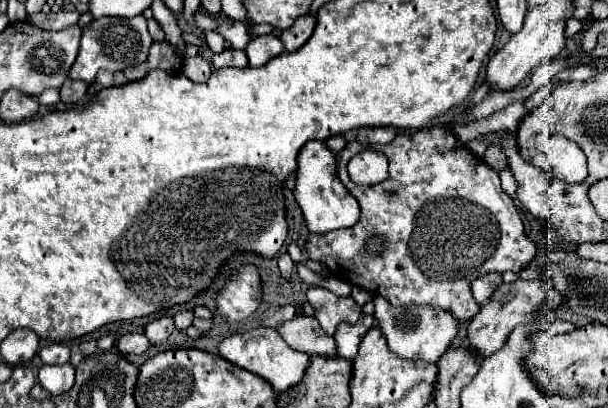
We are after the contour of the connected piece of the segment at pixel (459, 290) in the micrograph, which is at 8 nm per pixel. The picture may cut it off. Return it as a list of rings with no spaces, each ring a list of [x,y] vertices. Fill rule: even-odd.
[[[443,126],[423,128],[413,134],[397,134],[393,142],[373,148],[387,156],[389,178],[375,186],[357,186],[347,174],[347,162],[367,148],[357,140],[349,142],[337,154],[337,170],[343,186],[359,202],[361,218],[353,228],[335,230],[329,234],[309,234],[309,258],[327,264],[335,278],[361,286],[371,294],[381,294],[395,306],[421,304],[447,310],[459,322],[471,320],[479,312],[479,304],[471,294],[471,280],[487,272],[519,272],[529,266],[537,252],[535,244],[525,236],[523,222],[511,196],[501,188],[497,172],[481,158],[473,156],[473,152]],[[371,236],[385,238],[383,254],[371,256],[365,250],[365,242]]]

